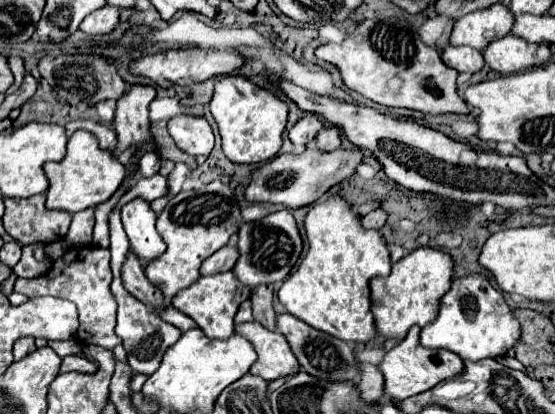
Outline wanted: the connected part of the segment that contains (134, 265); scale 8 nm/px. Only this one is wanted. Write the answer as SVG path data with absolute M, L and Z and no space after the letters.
M129 253L127 261L123 263L123 285L135 299L143 301L145 305L153 307L155 311L165 307L163 293L159 293L159 289L155 289L155 285L151 285L151 281L147 281L143 265L133 253Z

